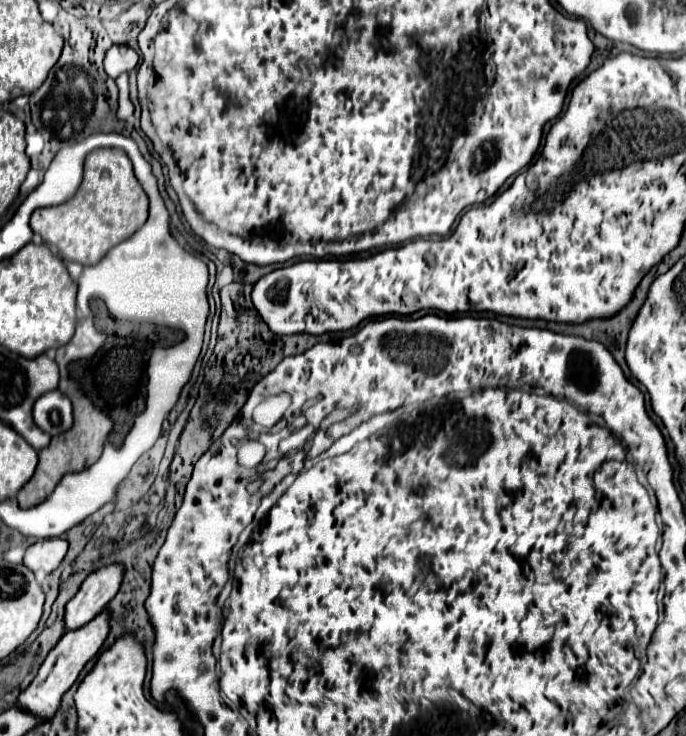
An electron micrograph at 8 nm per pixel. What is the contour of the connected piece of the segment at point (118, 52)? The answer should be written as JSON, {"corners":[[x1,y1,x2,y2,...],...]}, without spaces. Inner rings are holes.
{"corners":[[114,44,104,58,104,70,112,76,118,78,122,72,130,72,138,62,138,54,126,46,126,44]]}

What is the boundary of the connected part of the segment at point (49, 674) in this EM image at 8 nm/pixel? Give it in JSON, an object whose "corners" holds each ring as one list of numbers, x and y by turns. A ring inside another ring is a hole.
{"corners":[[102,610,98,616,94,616,88,624,84,624,78,630,70,630,62,636,62,640,48,652,46,660,42,662,36,678,32,680,32,684,20,694,18,698,18,706,26,708,32,714,42,716,44,720,52,718,54,712,60,706,60,698,64,696,64,692,78,680,82,668,98,654,98,650,102,648,102,644,106,642,110,634,110,616,106,616,106,610]]}

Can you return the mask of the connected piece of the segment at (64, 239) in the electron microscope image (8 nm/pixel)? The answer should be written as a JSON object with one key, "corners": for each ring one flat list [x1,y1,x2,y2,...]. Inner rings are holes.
{"corners":[[98,148,92,150,86,156,84,164,84,180,76,192,76,196,70,202,64,202,60,206,50,206,50,208,38,208,32,212,30,218,30,228,42,236,42,240,50,246,56,246,60,256,68,262,78,262,82,266,90,266,100,262,106,252,116,246,118,242,126,240,130,234,134,234,148,218,148,196,138,184,132,162,126,156,124,150,114,150,114,148]]}

